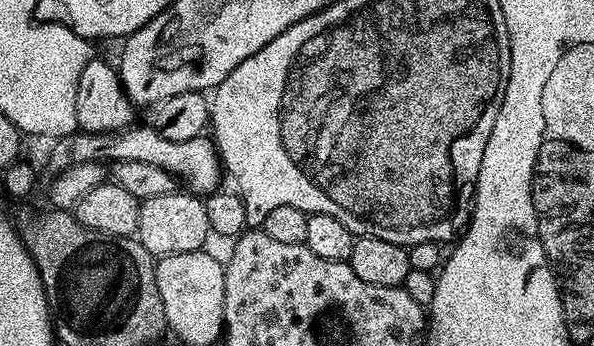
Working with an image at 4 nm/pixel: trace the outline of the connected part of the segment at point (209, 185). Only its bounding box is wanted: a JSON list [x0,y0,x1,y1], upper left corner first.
[50,125,224,197]

